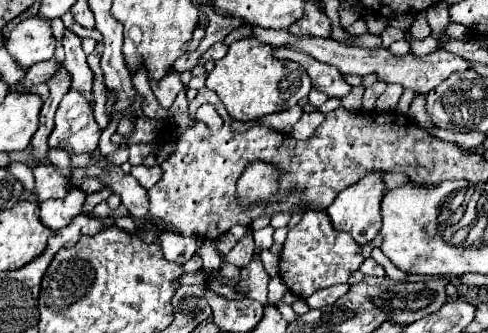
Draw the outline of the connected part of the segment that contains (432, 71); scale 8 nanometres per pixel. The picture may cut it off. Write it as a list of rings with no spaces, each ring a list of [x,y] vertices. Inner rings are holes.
[[[254,27],[254,33],[252,33],[254,39],[260,39],[264,43],[270,43],[272,41],[288,41],[294,49],[304,49],[304,53],[316,57],[318,61],[322,63],[328,63],[328,65],[334,65],[338,67],[338,71],[342,75],[358,75],[358,77],[364,77],[364,75],[370,75],[374,73],[378,77],[378,81],[384,81],[384,83],[398,83],[402,87],[408,87],[416,93],[428,93],[432,91],[434,87],[438,87],[444,79],[448,79],[452,73],[462,73],[462,71],[468,71],[472,69],[468,61],[464,61],[462,57],[446,51],[446,49],[438,49],[430,55],[424,55],[424,57],[416,57],[412,53],[406,53],[402,57],[398,55],[392,55],[388,49],[364,49],[364,47],[350,47],[350,45],[344,45],[340,41],[334,41],[334,39],[318,39],[318,37],[292,37],[290,31],[274,31],[274,29],[260,29],[260,27]]]

